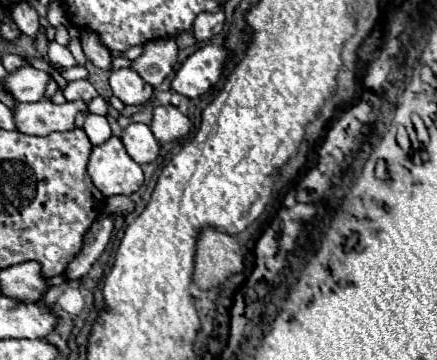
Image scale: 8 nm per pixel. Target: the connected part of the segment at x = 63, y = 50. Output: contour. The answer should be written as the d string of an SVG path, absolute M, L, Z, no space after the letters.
M52 42L52 44L50 44L48 60L54 62L56 66L60 66L60 68L72 68L72 66L76 66L76 60L74 60L74 56L70 54L70 50L68 50L66 46L58 44L58 42Z

